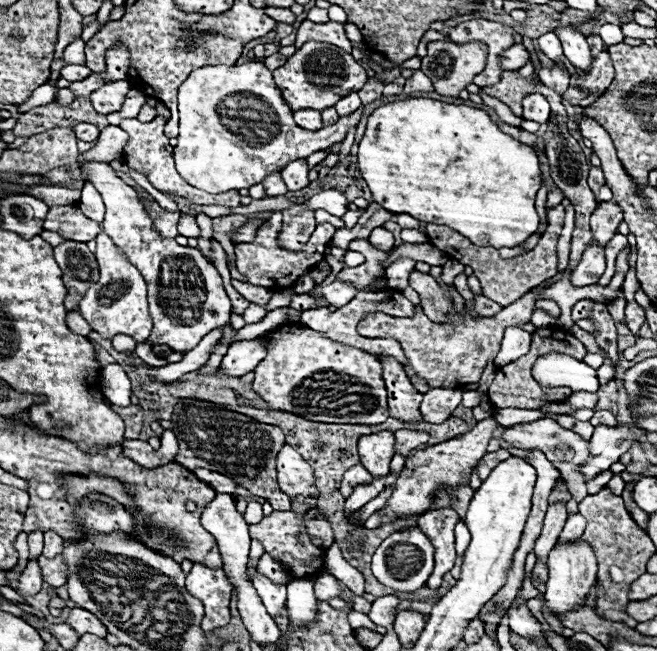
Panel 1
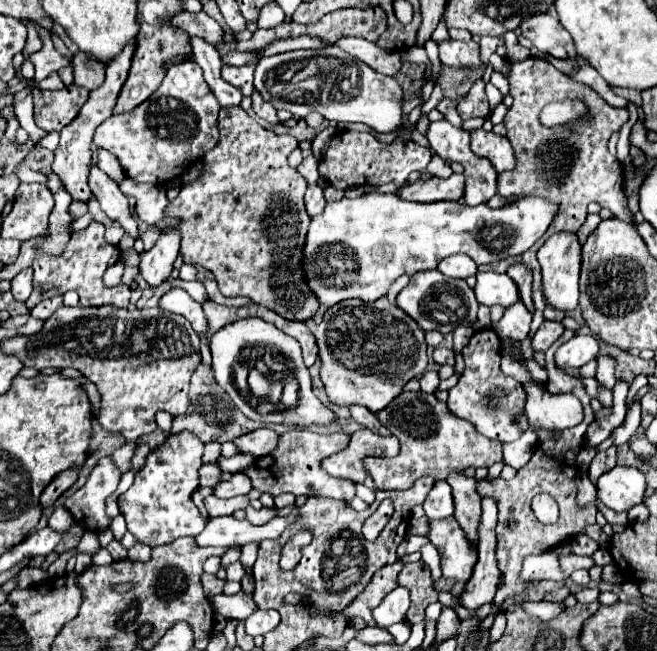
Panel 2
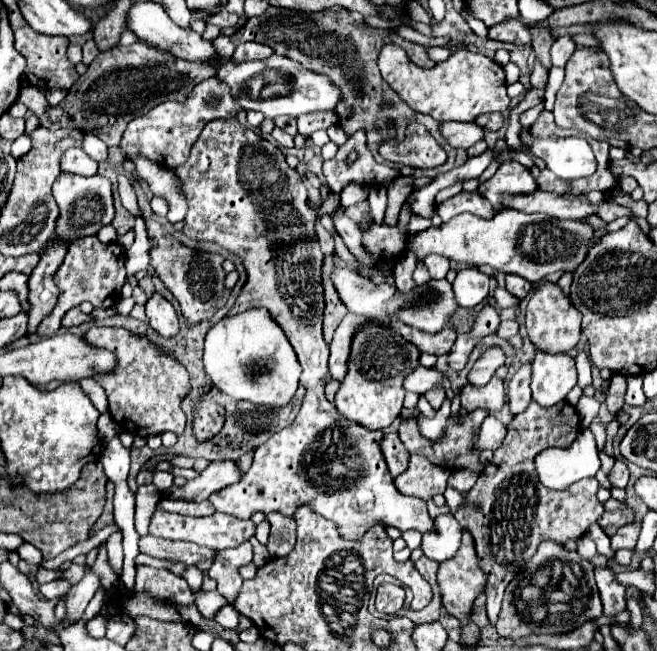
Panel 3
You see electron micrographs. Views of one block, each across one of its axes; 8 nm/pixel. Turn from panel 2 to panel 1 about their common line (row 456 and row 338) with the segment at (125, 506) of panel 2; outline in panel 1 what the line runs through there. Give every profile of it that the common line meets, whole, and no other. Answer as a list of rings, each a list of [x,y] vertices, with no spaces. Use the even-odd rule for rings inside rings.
[[[85,161],[81,166],[89,182],[104,198],[104,232],[114,240],[116,246],[120,246],[128,254],[128,260],[142,272],[148,284],[148,300],[154,328],[146,342],[150,346],[168,346],[176,352],[188,352],[210,330],[228,324],[232,312],[230,298],[222,286],[218,270],[202,256],[202,252],[198,248],[180,246],[176,240],[160,236],[138,194],[130,186],[126,186],[108,164]]]

